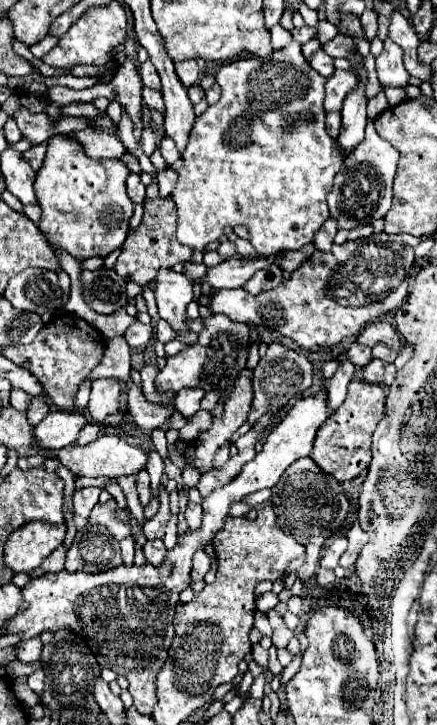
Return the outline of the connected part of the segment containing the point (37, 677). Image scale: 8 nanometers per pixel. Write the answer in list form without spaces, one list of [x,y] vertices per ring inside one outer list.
[[[37,670],[37,672],[33,672],[31,676],[28,676],[27,678],[28,686],[36,694],[40,695],[44,690],[45,679],[46,679],[45,672],[43,672],[43,670]]]

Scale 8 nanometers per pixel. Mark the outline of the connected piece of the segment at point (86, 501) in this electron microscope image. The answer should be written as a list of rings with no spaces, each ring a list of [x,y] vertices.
[[[93,486],[77,488],[75,494],[73,494],[73,508],[75,508],[75,514],[79,514],[79,516],[83,516],[83,518],[89,518],[89,512],[91,512],[93,506],[97,504],[101,490],[103,490],[101,486],[99,486],[99,488],[93,488]]]

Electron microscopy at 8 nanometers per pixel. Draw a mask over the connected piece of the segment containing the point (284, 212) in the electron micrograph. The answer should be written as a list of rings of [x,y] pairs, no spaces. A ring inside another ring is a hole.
[[[295,40],[279,50],[271,52],[267,60],[245,58],[225,64],[215,82],[221,84],[221,98],[197,116],[189,144],[183,152],[185,164],[179,168],[179,180],[173,190],[173,200],[179,212],[177,238],[181,244],[193,246],[195,254],[191,264],[203,262],[203,248],[209,242],[221,238],[225,226],[243,224],[249,230],[249,240],[261,256],[275,254],[279,250],[299,250],[309,244],[321,224],[329,218],[327,192],[333,186],[335,174],[343,166],[343,154],[335,148],[335,140],[325,130],[325,82],[327,78],[315,72],[301,54],[301,44]],[[237,120],[240,133],[235,131],[235,143],[223,144],[227,128]]]

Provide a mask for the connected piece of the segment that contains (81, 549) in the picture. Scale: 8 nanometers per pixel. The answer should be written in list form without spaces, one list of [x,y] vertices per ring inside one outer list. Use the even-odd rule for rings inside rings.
[[[93,524],[77,532],[65,558],[67,572],[105,572],[121,564],[119,542],[105,528]]]

